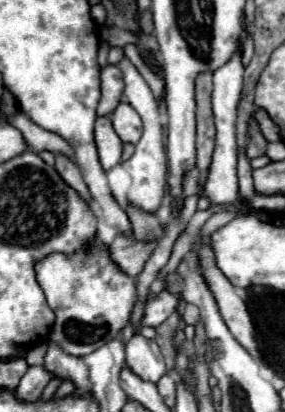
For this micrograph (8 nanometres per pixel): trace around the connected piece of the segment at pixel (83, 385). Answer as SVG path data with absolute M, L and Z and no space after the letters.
M49 343L49 351L45 355L45 367L61 379L71 379L75 383L75 395L85 395L89 391L89 373L87 365L81 359L75 359L71 355L65 355L55 347L55 343Z

